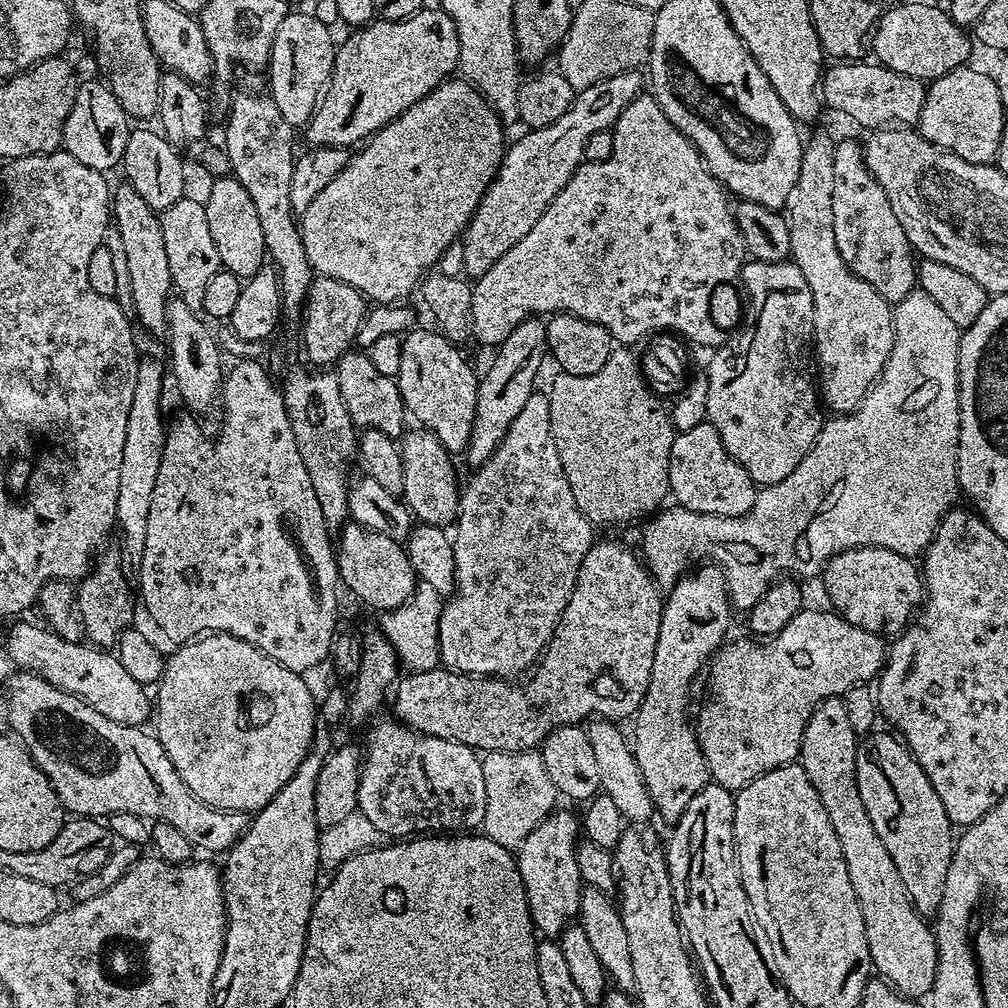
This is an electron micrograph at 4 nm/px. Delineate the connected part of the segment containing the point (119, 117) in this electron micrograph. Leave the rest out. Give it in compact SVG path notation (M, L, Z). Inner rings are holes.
M99 79L88 80L76 90L74 104L64 123L63 151L69 152L82 166L90 166L94 170L107 173L121 163L126 150L126 142L130 131L130 117L122 110L118 98L112 93L111 87Z

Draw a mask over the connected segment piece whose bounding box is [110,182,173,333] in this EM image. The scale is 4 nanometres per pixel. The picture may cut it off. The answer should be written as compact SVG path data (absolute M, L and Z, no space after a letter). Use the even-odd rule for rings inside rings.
M121 182L115 185L110 196L110 216L118 234L122 234L122 245L126 252L127 269L130 270L130 290L133 291L134 316L140 319L144 328L160 332L166 318L166 302L173 291L170 278L170 262L166 262L166 246L162 243L162 226L157 209L151 208L134 190L132 185Z

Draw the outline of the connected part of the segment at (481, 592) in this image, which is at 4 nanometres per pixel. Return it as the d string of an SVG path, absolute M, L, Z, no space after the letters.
M537 390L530 398L526 398L526 406L518 413L518 418L510 422L502 442L494 450L490 459L475 469L472 481L463 485L460 492L459 515L454 521L452 549L454 550L454 578L456 587L452 595L443 601L443 608L438 622L438 642L440 643L440 664L453 672L467 672L469 676L515 677L515 672L527 673L540 659L548 641L552 639L552 631L566 602L574 590L574 582L578 578L578 570L582 566L582 558L590 551L594 543L594 525L592 521L578 510L578 502L574 502L574 490L570 490L570 482L566 482L566 470L562 470L562 458L558 458L558 446L555 445L552 423L550 422L550 400L543 391Z

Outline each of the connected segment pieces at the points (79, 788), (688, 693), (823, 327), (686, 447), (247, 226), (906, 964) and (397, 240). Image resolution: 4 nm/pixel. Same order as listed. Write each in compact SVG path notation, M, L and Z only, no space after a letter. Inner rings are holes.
M16 670L13 673L12 681L8 684L8 720L12 723L13 729L11 728L11 731L18 737L24 749L32 755L32 761L48 776L48 781L51 782L53 790L56 791L61 804L64 805L69 813L75 814L80 818L107 818L114 814L138 814L152 822L160 820L180 830L183 837L188 838L190 843L192 843L193 849L200 851L201 848L204 852L227 853L228 849L232 848L244 836L244 831L248 829L249 813L227 812L221 808L211 808L206 802L202 802L202 798L195 796L186 786L186 782L182 782L178 770L174 770L174 766L169 762L166 750L151 731L143 732L145 729L135 724L110 722L110 718L106 718L106 714L98 714L98 710L94 710L94 706L90 706L86 702L79 700L74 694L70 694L50 682L46 682L46 678L42 678L37 672Z
M712 562L685 571L664 601L650 682L634 717L636 725L632 732L630 730L633 756L652 805L660 816L679 818L690 798L710 783L708 763L700 749L695 727L690 723L690 712L688 716L688 699L692 696L696 671L699 668L701 671L716 649L725 643L732 612L734 605L728 595L724 570Z
M816 132L803 141L804 153L802 166L798 170L798 182L794 182L794 190L786 205L786 219L790 230L790 259L802 270L806 283L810 286L810 294L814 298L814 360L818 365L818 388L822 400L836 414L852 412L862 402L862 398L872 389L872 383L879 380L880 371L886 366L886 358L890 358L890 350L894 346L894 322L892 321L893 305L870 282L862 282L858 274L854 274L842 262L842 254L838 254L838 242L834 242L834 210L832 195L834 194L834 150L836 140L828 132Z
M705 422L685 432L676 432L670 446L668 491L679 507L689 508L691 512L744 516L754 506L758 485L734 458L730 458L722 446L722 438L718 438L718 430Z
M217 176L211 181L208 188L208 200L203 201L206 210L206 222L210 222L210 235L214 238L214 246L218 250L221 269L225 272L233 272L238 277L247 278L260 271L266 264L266 253L264 251L264 239L262 238L262 226L258 223L258 210L250 194L246 194L246 186L238 182L235 176Z
M831 696L812 711L806 722L798 763L806 770L806 778L810 778L814 790L818 790L826 814L830 814L830 826L834 826L834 834L838 834L838 843L842 845L846 874L850 874L850 886L854 886L854 898L858 898L858 910L862 910L866 926L872 968L880 971L879 979L903 996L924 998L934 986L938 966L936 934L933 925L910 902L910 894L906 894L906 886L902 886L902 878L894 867L894 858L890 858L882 838L878 838L870 823L870 814L866 814L856 781L857 743L843 699Z
M449 78L439 84L430 94L426 94L418 102L414 102L414 106L407 108L398 118L390 121L385 128L379 128L376 135L359 149L361 152L357 156L355 153L349 159L348 165L336 175L334 182L330 182L330 186L326 186L322 190L322 194L318 194L318 198L314 198L314 202L310 202L310 206L299 217L300 237L306 246L306 258L312 266L313 273L337 279L338 282L358 290L369 301L378 304L395 304L408 298L404 296L410 295L411 292L415 293L425 275L439 265L436 263L439 262L440 255L455 240L457 243L458 237L468 227L468 220L476 212L480 199L484 197L488 183L496 176L506 151L503 127L505 128L505 125L502 123L500 115L484 100L484 95L473 84L469 84L463 78Z

